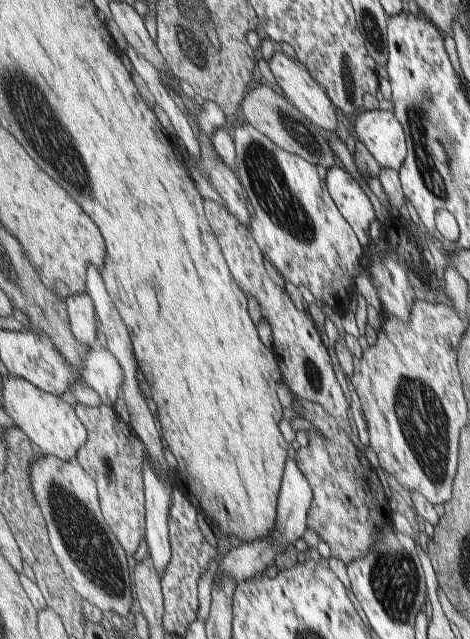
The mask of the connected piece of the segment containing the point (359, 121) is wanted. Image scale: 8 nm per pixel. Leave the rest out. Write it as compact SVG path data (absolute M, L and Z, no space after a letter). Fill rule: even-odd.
M383 105L379 110L363 110L353 120L357 140L379 167L397 172L406 158L408 145L403 126L388 105Z

